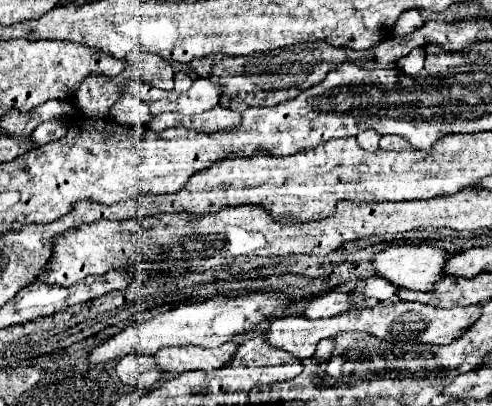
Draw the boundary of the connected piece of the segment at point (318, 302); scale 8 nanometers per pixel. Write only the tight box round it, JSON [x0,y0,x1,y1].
[302,291,350,319]

